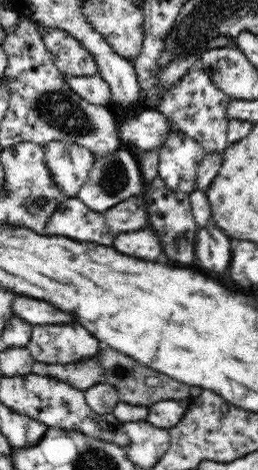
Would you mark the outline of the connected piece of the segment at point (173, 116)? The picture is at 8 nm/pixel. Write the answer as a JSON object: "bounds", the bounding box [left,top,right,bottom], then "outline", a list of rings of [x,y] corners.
{"bounds":[157,66,231,155],"outline":[[[197,66],[167,91],[157,110],[171,120],[175,129],[184,131],[187,136],[197,140],[207,154],[222,155],[231,144],[227,139],[230,121],[227,117],[227,106],[230,100],[230,97],[213,83],[209,74]]]}

